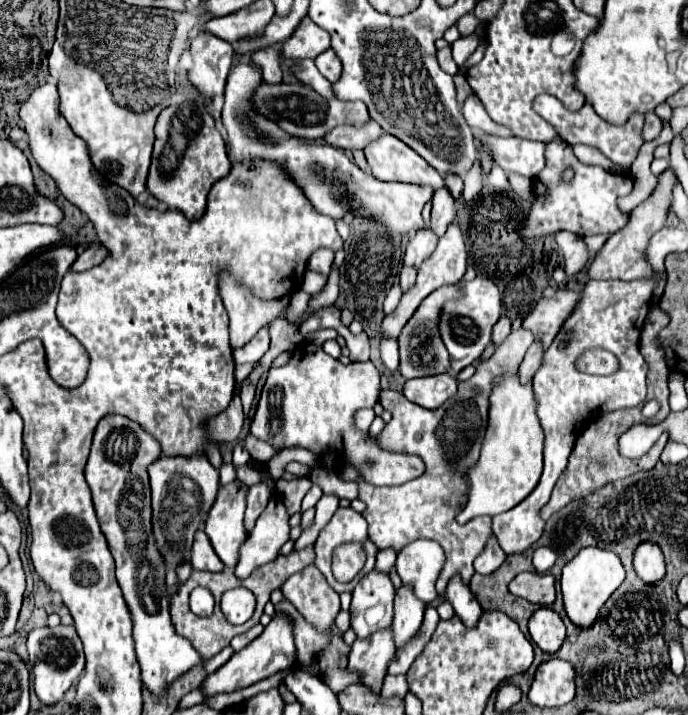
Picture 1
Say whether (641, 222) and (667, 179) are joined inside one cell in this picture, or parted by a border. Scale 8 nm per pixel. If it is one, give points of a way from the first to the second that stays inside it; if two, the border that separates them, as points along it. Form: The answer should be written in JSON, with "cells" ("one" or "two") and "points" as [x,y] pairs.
{"cells":"one","points":[[658,203]]}

